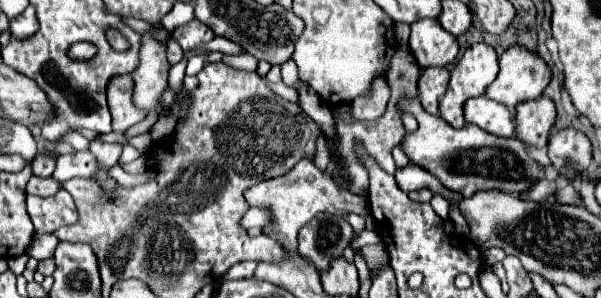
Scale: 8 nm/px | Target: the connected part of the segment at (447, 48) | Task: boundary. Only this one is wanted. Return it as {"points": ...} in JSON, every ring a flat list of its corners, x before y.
{"points":[[419,20,411,24,411,52,421,68,447,66,459,54,459,44,453,34,443,30,437,20]]}

